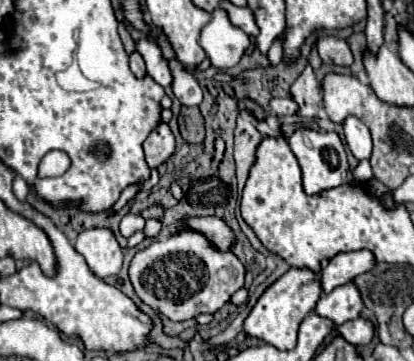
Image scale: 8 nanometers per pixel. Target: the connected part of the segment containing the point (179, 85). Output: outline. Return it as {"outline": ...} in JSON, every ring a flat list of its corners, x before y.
{"outline":[[159,35,159,41,161,41,161,47,163,47,163,55,171,61,171,73,173,73,173,93,175,97,181,101,181,105,187,105,187,107,193,107,193,105,201,105,203,101,203,93,201,93,201,87,197,83,197,79,187,73,183,69,183,65,175,59,175,53,171,49,171,45,167,43,167,39,163,35]]}

